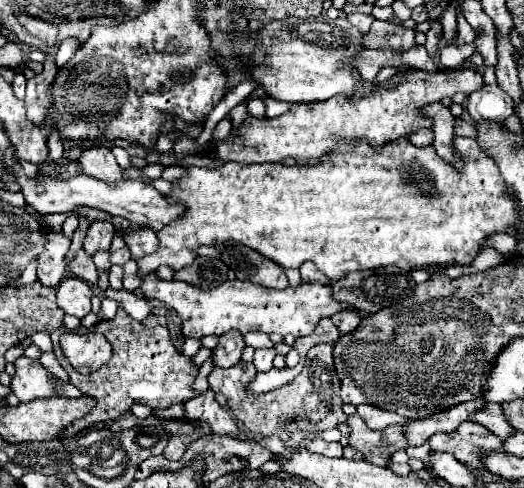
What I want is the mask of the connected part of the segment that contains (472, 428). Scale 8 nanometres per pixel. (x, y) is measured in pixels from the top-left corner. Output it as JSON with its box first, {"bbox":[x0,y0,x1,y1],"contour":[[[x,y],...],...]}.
{"bbox":[429,422,503,472],"contour":[[[463,422],[455,432],[449,434],[437,432],[429,438],[429,446],[431,450],[453,454],[459,462],[475,472],[485,470],[485,466],[477,462],[477,450],[503,450],[501,438],[477,422]]]}

